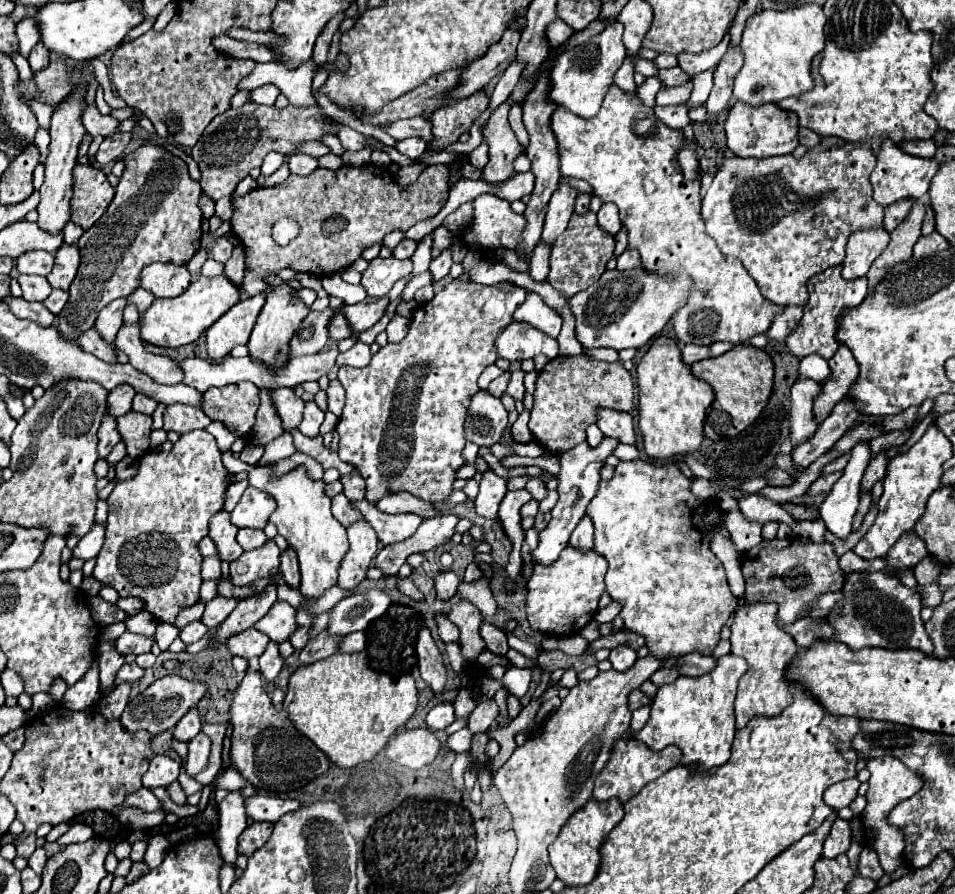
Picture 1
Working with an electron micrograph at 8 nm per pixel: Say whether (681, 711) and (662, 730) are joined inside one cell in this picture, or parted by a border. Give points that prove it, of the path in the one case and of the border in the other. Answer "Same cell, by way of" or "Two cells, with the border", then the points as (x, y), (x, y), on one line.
Same cell, by way of (662, 729)

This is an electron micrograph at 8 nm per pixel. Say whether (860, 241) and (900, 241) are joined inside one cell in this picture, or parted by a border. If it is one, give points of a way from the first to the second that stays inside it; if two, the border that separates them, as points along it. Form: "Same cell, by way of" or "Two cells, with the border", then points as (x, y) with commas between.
Two cells, with the border (866, 276), (867, 272), (871, 269), (873, 262), (883, 253), (883, 250), (887, 248), (887, 244), (889, 244), (890, 240), (889, 233)

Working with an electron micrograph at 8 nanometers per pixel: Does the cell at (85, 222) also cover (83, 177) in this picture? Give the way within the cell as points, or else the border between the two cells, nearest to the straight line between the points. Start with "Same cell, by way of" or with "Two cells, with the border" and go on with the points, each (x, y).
Same cell, by way of (92, 199)

